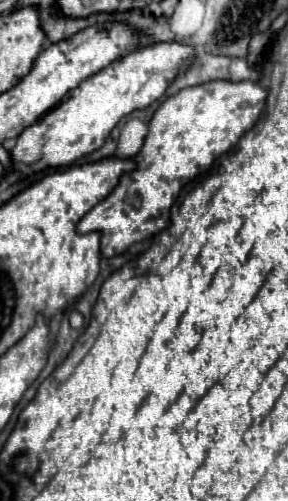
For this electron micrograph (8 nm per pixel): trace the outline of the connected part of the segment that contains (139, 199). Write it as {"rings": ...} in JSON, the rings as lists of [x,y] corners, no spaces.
{"rings":[[[219,79],[171,95],[149,121],[145,143],[135,155],[137,169],[121,177],[113,193],[79,221],[77,231],[101,231],[101,253],[105,257],[119,255],[133,243],[163,231],[171,221],[169,211],[179,197],[183,181],[209,169],[219,155],[237,145],[239,137],[257,123],[267,93],[269,91],[253,79],[239,83]]]}

